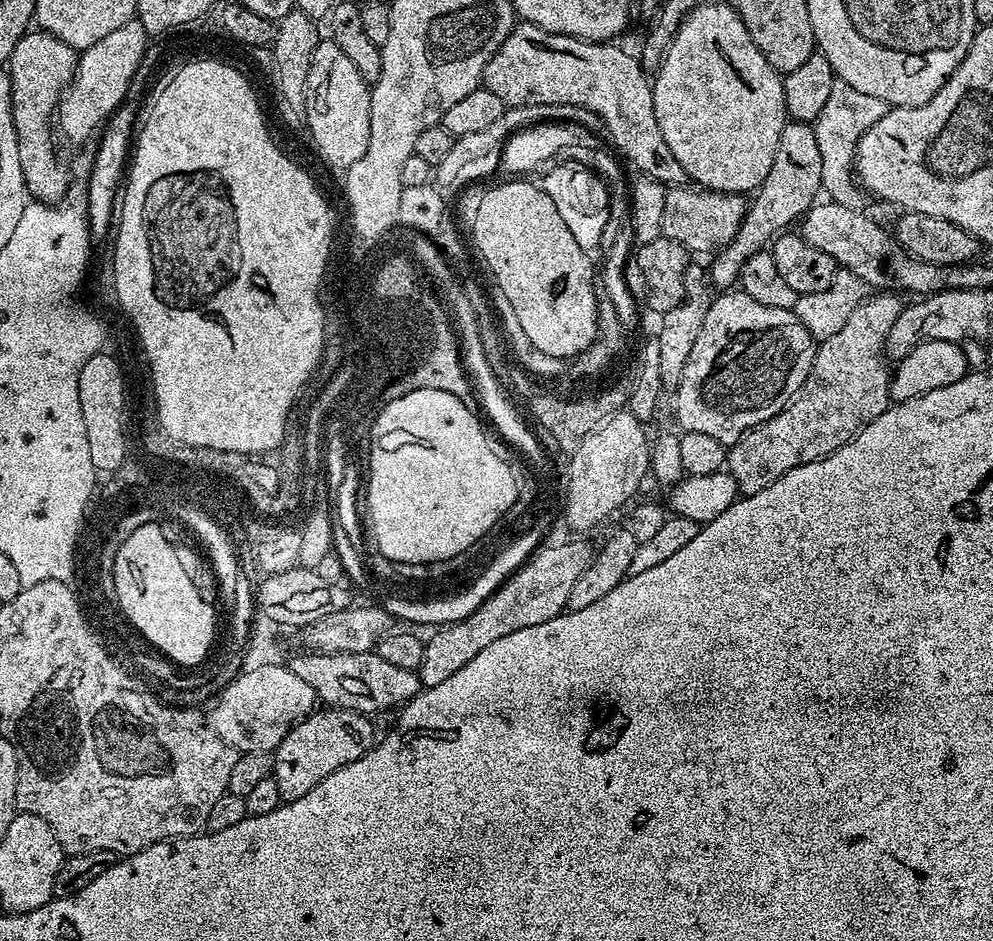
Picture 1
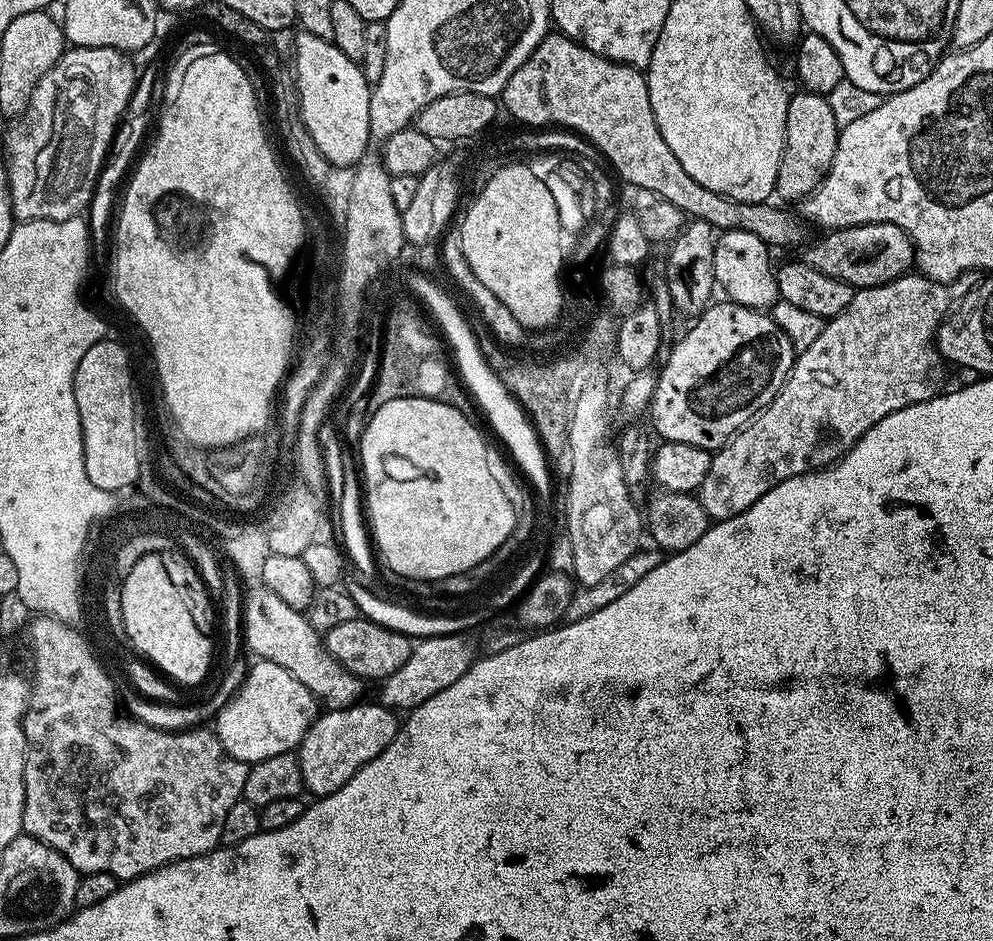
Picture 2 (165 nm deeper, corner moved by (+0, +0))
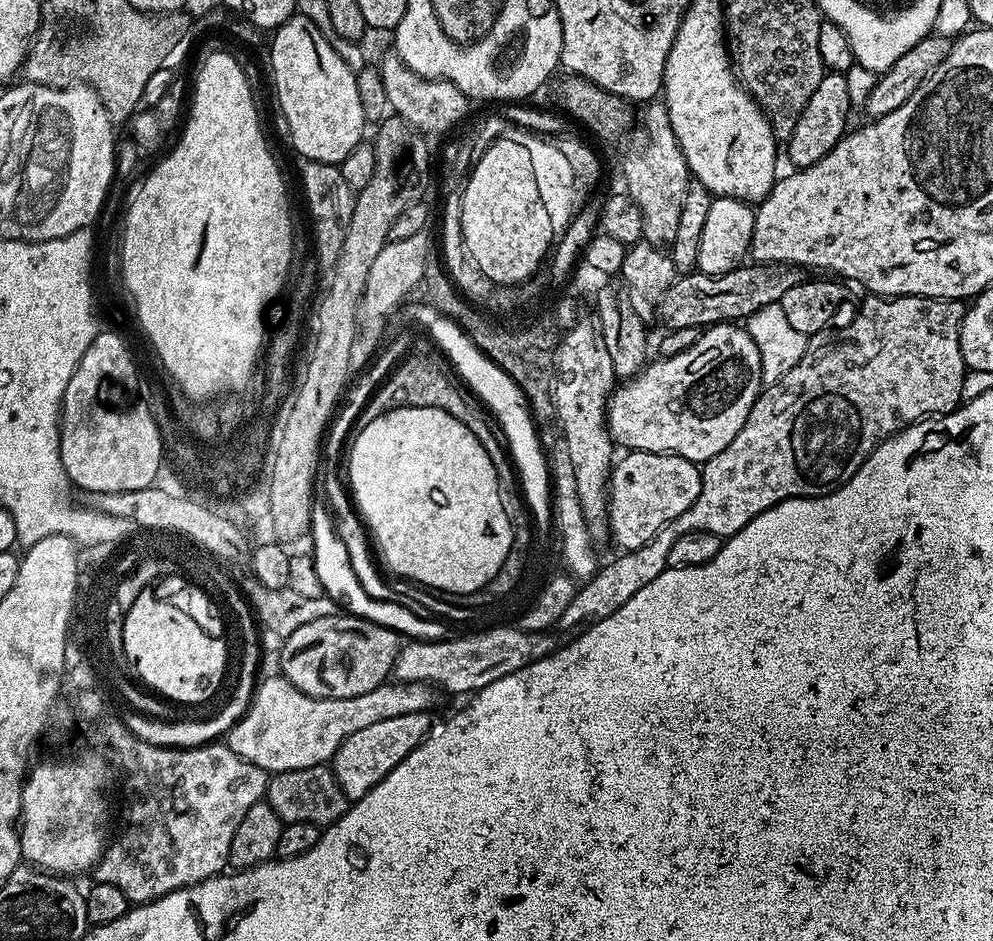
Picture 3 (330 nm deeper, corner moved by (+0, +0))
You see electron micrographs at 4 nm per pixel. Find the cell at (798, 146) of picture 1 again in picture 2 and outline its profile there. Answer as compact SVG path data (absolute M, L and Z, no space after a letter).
M799 91L789 97L787 128L782 160L778 166L775 195L784 200L803 201L827 176L837 149L839 129L825 95Z

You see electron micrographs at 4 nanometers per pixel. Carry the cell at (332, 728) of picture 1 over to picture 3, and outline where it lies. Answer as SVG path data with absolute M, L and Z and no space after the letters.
M415 712L402 714L398 718L386 718L386 722L374 722L374 726L354 730L354 734L342 742L330 761L330 767L349 801L361 800L371 788L382 782L382 778L386 778L386 774L390 774L390 770L394 770L394 766L398 766L398 762L402 762L402 758L406 758L406 754L410 754L410 750L428 737L434 723L433 717L430 717L428 712Z

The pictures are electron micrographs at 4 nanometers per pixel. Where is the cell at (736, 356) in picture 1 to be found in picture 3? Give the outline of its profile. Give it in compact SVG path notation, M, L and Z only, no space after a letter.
M721 322L705 327L698 342L682 350L682 354L653 359L644 365L639 374L625 379L608 397L608 434L624 450L666 452L703 466L707 460L714 458L714 454L726 450L726 446L734 442L734 434L742 430L761 391L762 358L758 358L754 338L750 338L747 327L739 323Z

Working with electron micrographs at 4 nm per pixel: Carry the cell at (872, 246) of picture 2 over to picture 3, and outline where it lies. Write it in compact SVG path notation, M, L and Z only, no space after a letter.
M748 262L739 268L730 270L726 274L711 276L699 270L693 270L687 274L677 275L676 281L662 294L662 302L658 306L655 315L660 319L665 329L674 328L700 328L711 326L721 322L744 322L754 310L762 310L762 306L779 304L782 294L790 290L790 286L798 286L806 278L805 269L798 268L794 264L761 264Z

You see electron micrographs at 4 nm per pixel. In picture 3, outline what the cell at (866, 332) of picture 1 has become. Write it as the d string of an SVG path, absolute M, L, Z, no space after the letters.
M871 294L865 295L863 298L865 300L861 302L856 317L849 322L844 337L837 344L828 344L825 348L813 347L798 362L798 366L794 366L794 370L790 370L778 382L767 385L761 391L742 426L742 430L738 430L738 434L734 434L734 442L730 442L730 446L726 446L726 450L714 454L714 458L710 458L702 466L698 498L694 498L690 510L686 510L686 514L678 514L678 518L674 518L666 526L662 526L662 530L658 530L658 534L654 534L654 538L650 538L650 542L646 542L646 546L621 551L617 560L610 561L605 568L604 565L597 567L596 573L577 587L573 601L570 602L570 606L567 607L566 612L560 618L558 623L560 628L577 627L576 629L579 629L585 622L595 622L606 618L610 614L614 614L614 610L618 610L618 606L630 602L630 598L634 598L634 594L638 594L638 590L642 590L642 586L654 582L654 578L658 578L658 574L662 574L665 568L668 567L670 546L674 546L674 542L678 542L678 538L682 538L682 534L687 532L709 532L715 536L727 538L738 530L742 530L742 526L746 526L746 522L750 522L755 516L762 514L762 510L770 510L770 506L774 506L778 502L798 498L799 496L823 496L825 492L832 492L834 489L842 487L846 482L850 482L850 478L854 478L858 466L862 466L862 462L866 462L869 454L889 436L894 436L904 428L909 428L911 424L919 424L922 420L945 416L948 412L960 407L962 403L962 382L966 371L962 358L962 346L960 345L960 324L964 321L965 301L939 300L938 298L926 298L925 296L886 297Z

